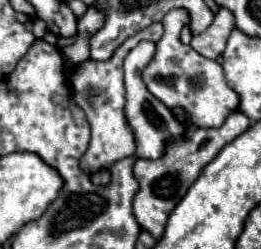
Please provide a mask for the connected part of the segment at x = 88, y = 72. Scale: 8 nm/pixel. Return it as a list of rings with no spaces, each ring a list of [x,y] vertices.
[[[151,24],[143,30],[139,30],[139,34],[127,38],[107,62],[87,60],[69,74],[69,82],[73,86],[73,100],[83,108],[83,112],[87,114],[87,120],[91,124],[91,146],[81,158],[81,168],[85,174],[91,174],[99,168],[111,168],[113,162],[123,160],[127,156],[135,156],[133,132],[127,126],[127,120],[123,114],[123,106],[125,106],[125,88],[123,88],[123,74],[121,74],[123,58],[137,42],[141,42],[141,40],[157,42],[161,38],[161,34],[163,34],[161,24]]]

